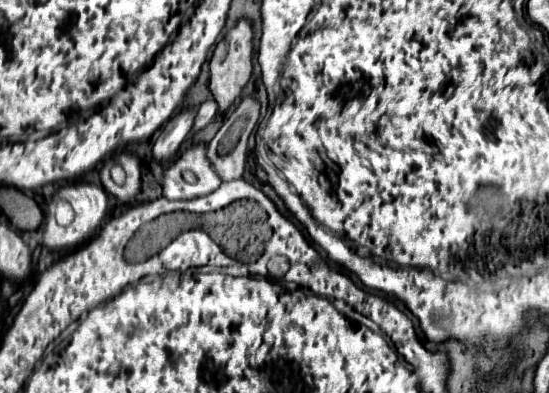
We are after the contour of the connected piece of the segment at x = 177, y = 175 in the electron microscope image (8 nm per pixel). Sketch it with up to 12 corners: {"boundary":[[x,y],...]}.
{"boundary":[[206,145],[186,149],[164,171],[166,199],[220,187]]}

